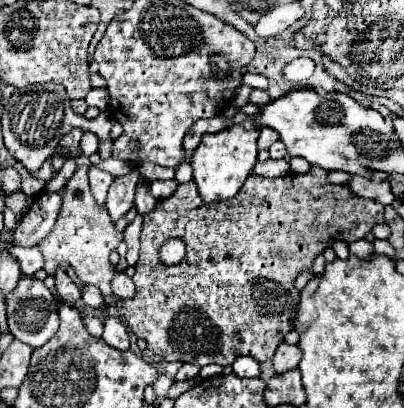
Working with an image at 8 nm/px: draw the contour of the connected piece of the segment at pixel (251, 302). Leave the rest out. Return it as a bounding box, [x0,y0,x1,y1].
[116,167,384,367]

